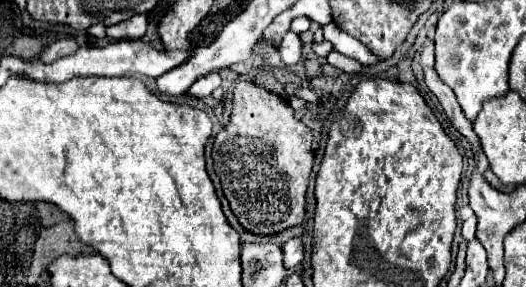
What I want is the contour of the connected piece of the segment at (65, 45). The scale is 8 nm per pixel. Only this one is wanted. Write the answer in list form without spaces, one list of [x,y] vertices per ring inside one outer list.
[[[59,39],[59,41],[51,43],[51,45],[41,53],[41,61],[43,61],[43,63],[57,61],[57,59],[63,59],[63,57],[73,55],[77,49],[79,49],[79,43],[77,43],[75,39]]]

